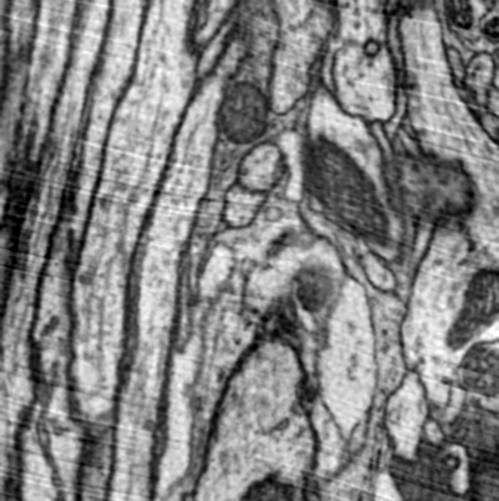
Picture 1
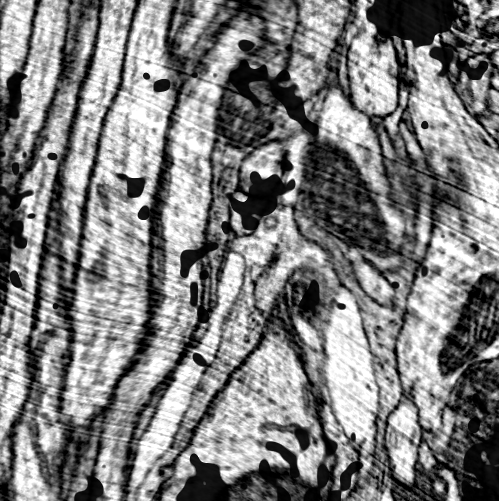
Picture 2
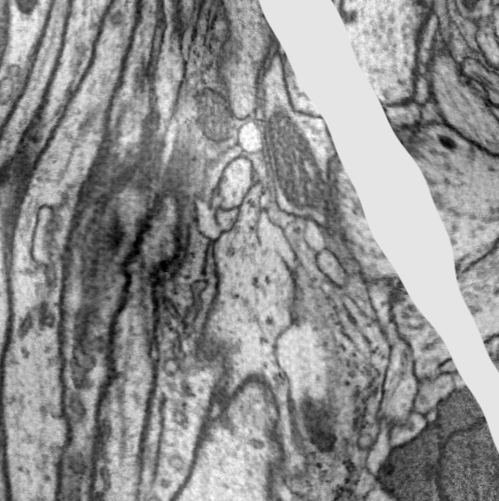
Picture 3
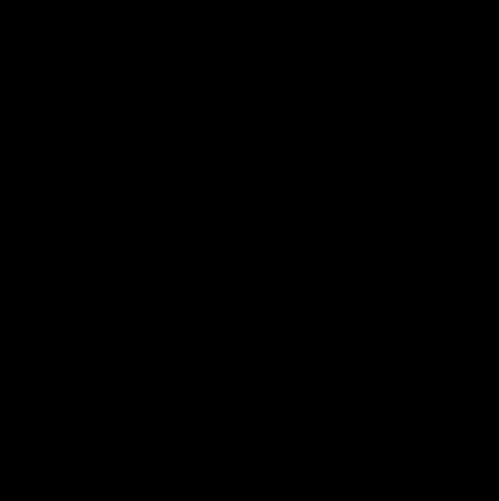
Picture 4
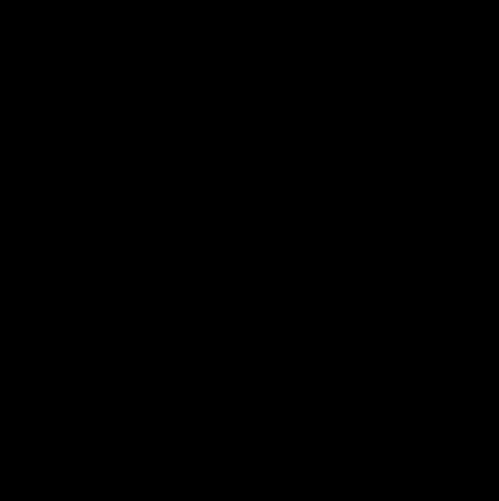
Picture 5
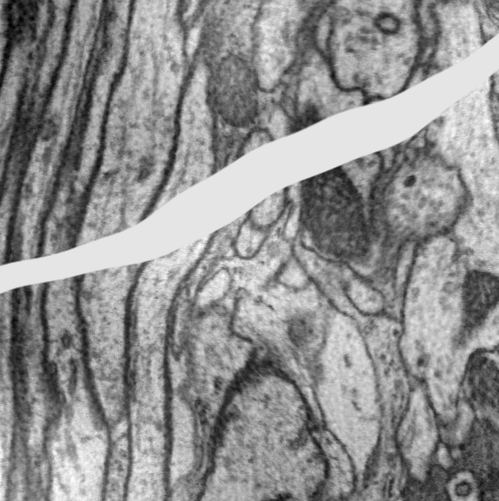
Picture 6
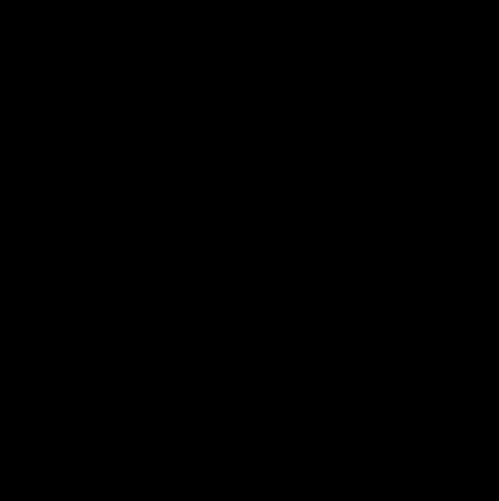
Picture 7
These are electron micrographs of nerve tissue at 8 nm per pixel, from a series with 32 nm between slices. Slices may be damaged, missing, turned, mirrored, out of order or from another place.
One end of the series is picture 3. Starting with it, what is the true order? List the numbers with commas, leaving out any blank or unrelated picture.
3, 6, 1, 2

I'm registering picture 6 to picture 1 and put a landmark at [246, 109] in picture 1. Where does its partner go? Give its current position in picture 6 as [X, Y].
[236, 87]

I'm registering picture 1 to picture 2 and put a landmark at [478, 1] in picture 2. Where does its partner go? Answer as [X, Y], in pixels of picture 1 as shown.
[482, 1]

